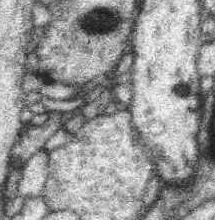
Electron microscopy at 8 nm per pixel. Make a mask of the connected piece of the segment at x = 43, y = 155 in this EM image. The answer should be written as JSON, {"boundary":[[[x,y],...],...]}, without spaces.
{"boundary":[[[41,149],[23,165],[22,177],[18,181],[18,195],[24,199],[42,197],[47,175],[49,175],[49,154]]]}

